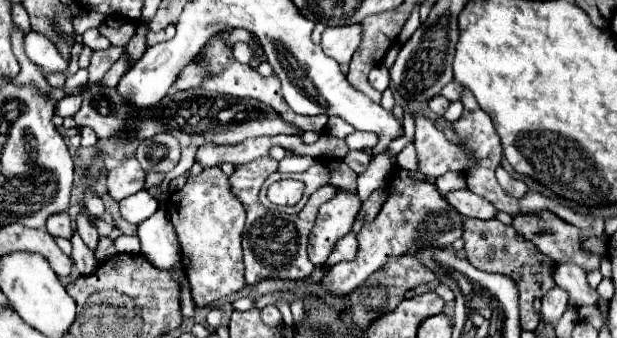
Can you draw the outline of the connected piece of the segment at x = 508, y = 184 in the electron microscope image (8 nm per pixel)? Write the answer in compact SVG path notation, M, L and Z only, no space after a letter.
M498 168L498 170L496 170L496 178L498 178L500 186L502 186L506 192L510 192L510 196L514 196L514 198L524 198L524 196L526 196L526 192L528 192L526 184L524 184L522 180L514 180L504 168Z

